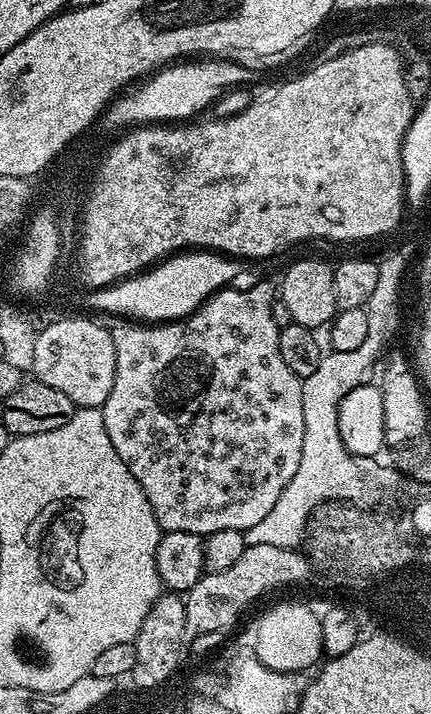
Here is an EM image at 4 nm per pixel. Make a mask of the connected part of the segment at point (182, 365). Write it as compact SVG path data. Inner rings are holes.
M268 284L236 287L221 288L191 315L175 322L120 322L124 324L111 325L110 328L114 338L114 386L110 386L110 398L106 398L102 409L106 434L110 434L114 450L118 450L118 458L126 462L126 470L130 470L138 486L142 486L154 510L154 518L164 532L189 532L202 538L202 522L234 522L234 502L250 502L250 490L266 490L266 476L274 474L274 444L284 444L284 412L302 412L302 380L282 358L278 346L281 328L274 326L270 314L273 285L272 288Z

